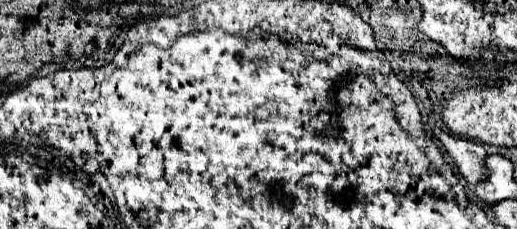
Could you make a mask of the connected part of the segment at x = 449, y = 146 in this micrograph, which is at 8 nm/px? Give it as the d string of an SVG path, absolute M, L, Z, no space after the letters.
M433 127L433 135L435 135L435 139L441 141L447 155L457 165L461 177L469 185L475 185L477 181L487 177L487 171L483 167L483 159L487 157L487 151L479 143L475 143L475 141L457 141L455 135L445 133L439 127Z

